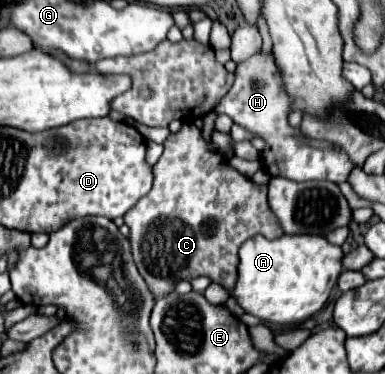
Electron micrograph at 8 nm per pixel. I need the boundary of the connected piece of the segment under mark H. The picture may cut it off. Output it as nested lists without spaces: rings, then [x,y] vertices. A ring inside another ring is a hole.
[[[258,51],[250,59],[238,63],[236,67],[236,79],[230,91],[220,99],[214,113],[228,115],[236,125],[248,129],[250,133],[256,133],[260,139],[266,141],[264,159],[264,171],[270,173],[270,177],[286,177],[292,181],[330,181],[330,183],[346,183],[350,171],[354,169],[354,163],[350,161],[348,153],[334,145],[330,149],[318,149],[312,147],[308,141],[300,141],[304,133],[300,127],[292,127],[288,123],[288,115],[292,111],[292,97],[288,95],[280,69],[272,57],[272,53],[264,55],[264,51]]]

